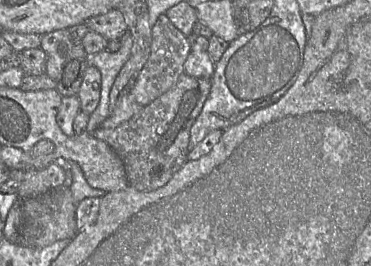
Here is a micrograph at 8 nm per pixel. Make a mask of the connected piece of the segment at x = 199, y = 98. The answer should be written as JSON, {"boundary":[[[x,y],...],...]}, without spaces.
{"boundary":[[[182,74],[176,84],[132,118],[111,129],[98,127],[92,135],[106,142],[123,161],[128,185],[139,191],[164,186],[188,161],[190,130],[211,91],[211,79]]]}

